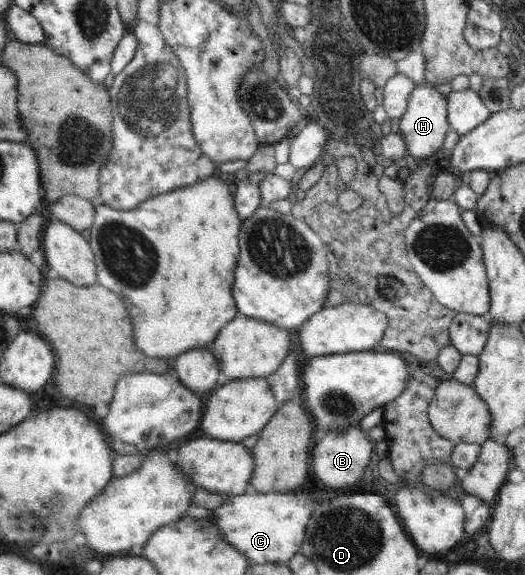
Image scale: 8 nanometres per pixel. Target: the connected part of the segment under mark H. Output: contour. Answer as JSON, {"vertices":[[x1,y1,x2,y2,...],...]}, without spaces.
{"vertices":[[427,81,417,85,411,92,405,113,400,117,399,129,405,140,407,153,411,157,415,157,415,159,431,157,442,147,446,133,450,130,446,96]]}

